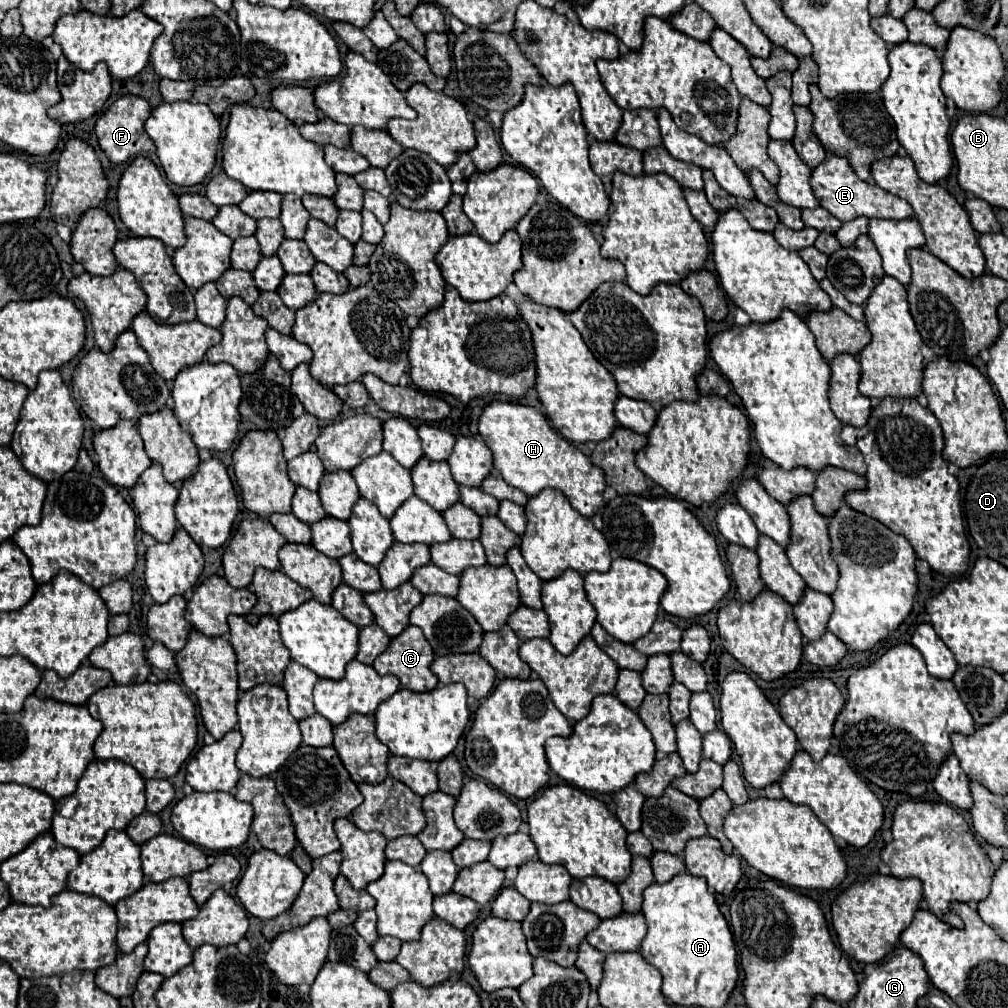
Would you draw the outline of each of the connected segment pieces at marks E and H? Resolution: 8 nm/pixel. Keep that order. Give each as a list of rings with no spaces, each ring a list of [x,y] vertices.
[[[829,155],[819,167],[813,169],[811,183],[813,183],[815,195],[821,199],[821,207],[827,209],[833,217],[837,217],[843,223],[845,221],[853,221],[857,217],[867,217],[867,219],[875,219],[877,217],[877,219],[893,219],[893,221],[913,217],[913,209],[907,205],[905,199],[883,191],[875,183],[861,181],[853,173],[853,167],[849,165],[849,161],[845,161],[845,157]]]
[[[493,401],[481,413],[479,433],[493,451],[495,469],[501,473],[501,477],[529,497],[537,495],[545,487],[551,487],[565,493],[571,505],[585,517],[593,517],[601,507],[605,507],[605,473],[593,465],[577,447],[565,441],[565,437],[561,437],[549,425],[539,409]]]

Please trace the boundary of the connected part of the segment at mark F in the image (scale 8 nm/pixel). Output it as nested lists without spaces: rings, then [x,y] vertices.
[[[123,95],[97,119],[95,135],[99,139],[101,149],[113,163],[125,163],[141,153],[155,151],[155,145],[143,127],[145,121],[149,119],[149,113],[151,113],[151,105],[145,99],[135,95]]]

